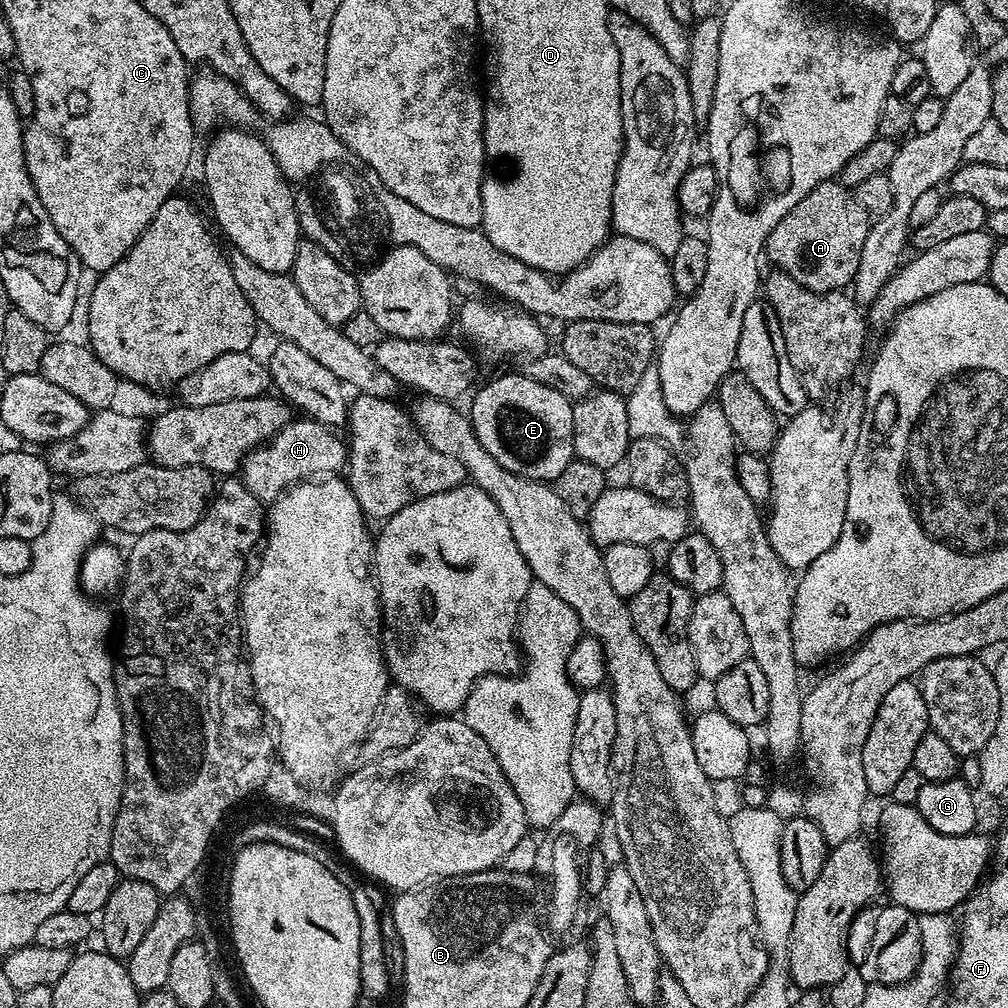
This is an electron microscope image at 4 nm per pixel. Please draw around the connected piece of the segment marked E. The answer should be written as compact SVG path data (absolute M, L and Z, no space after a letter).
M523 374L500 376L485 388L475 389L470 411L473 432L482 449L499 466L528 480L555 482L574 459L573 401L558 390Z

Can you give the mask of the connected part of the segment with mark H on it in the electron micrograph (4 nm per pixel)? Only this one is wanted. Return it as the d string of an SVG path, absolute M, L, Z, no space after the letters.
M293 418L278 434L274 434L259 448L244 457L242 486L261 502L271 502L295 484L313 478L324 478L345 467L348 463L348 444L340 441L333 429L316 420Z

